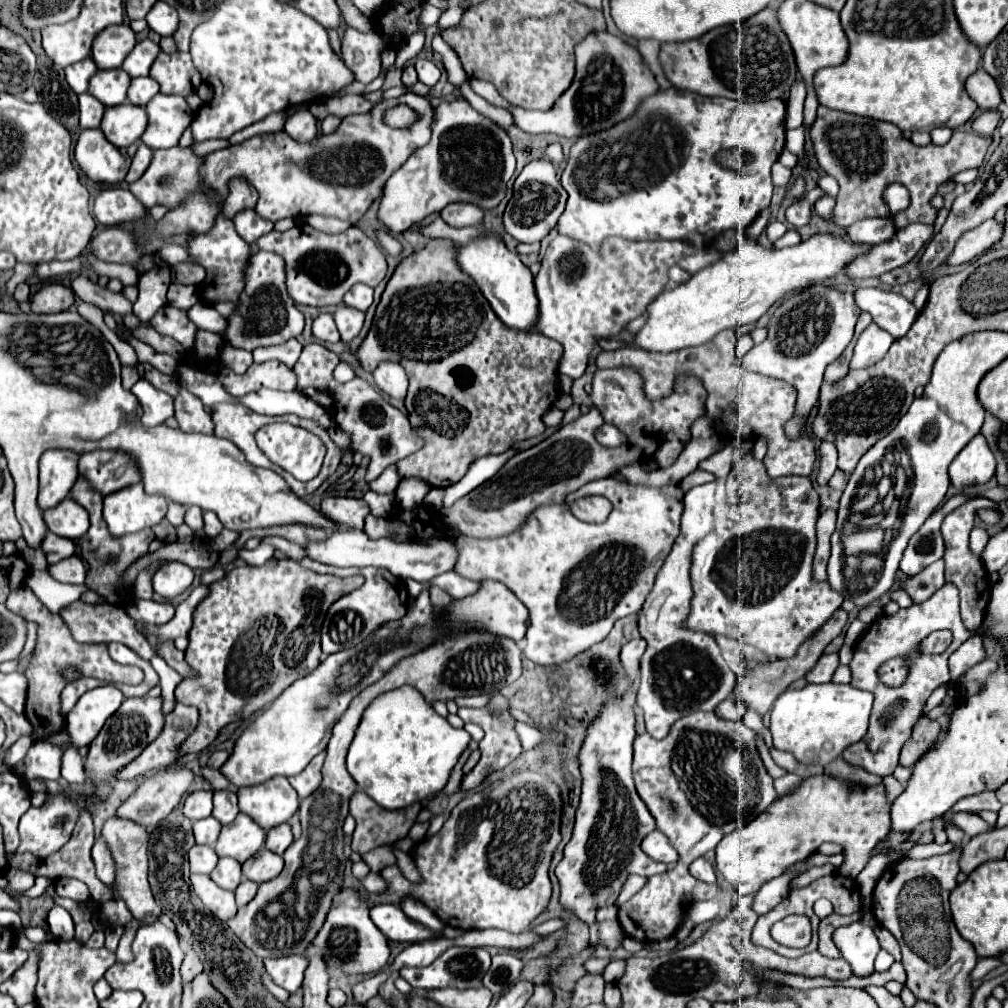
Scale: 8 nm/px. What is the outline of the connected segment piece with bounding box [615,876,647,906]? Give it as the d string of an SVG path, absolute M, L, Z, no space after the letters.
M637 876L629 878L629 882L625 884L625 890L621 890L621 894L619 894L615 906L623 906L623 904L625 904L625 902L627 902L639 888L643 888L645 882L647 882L647 878L637 878Z

